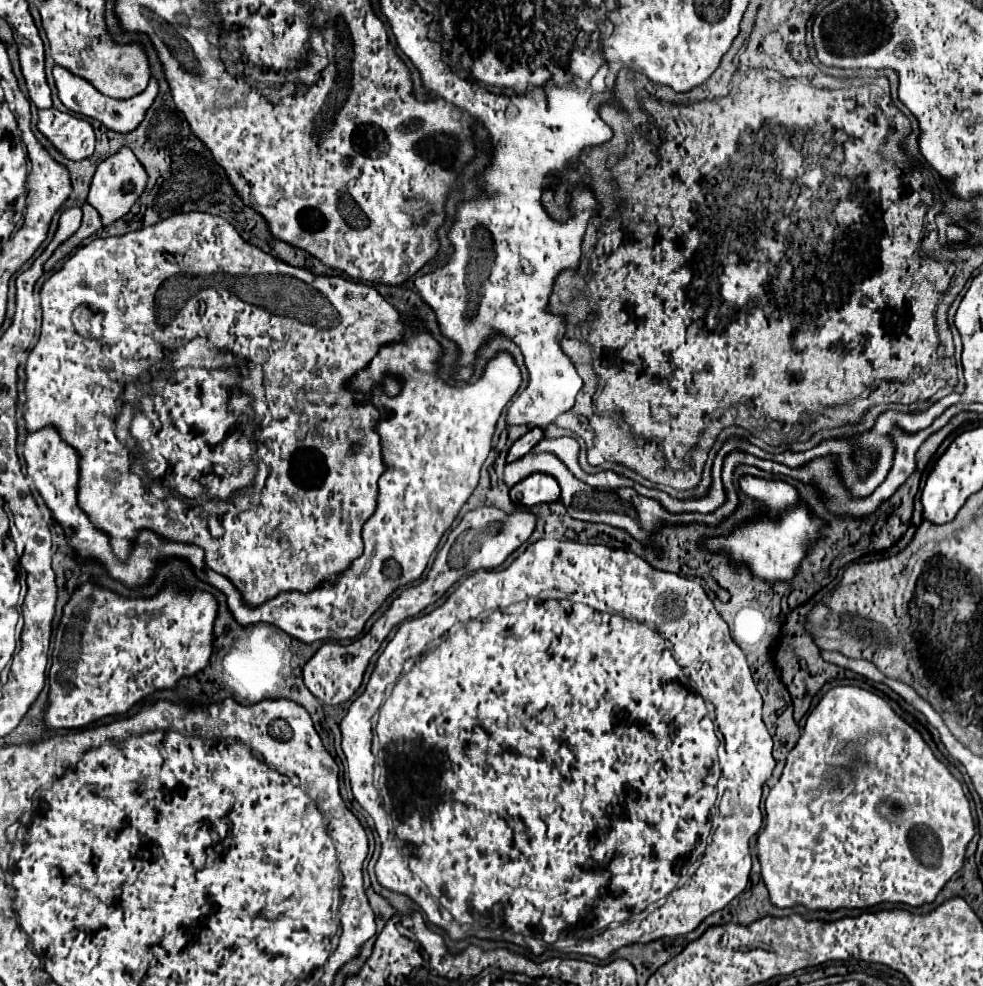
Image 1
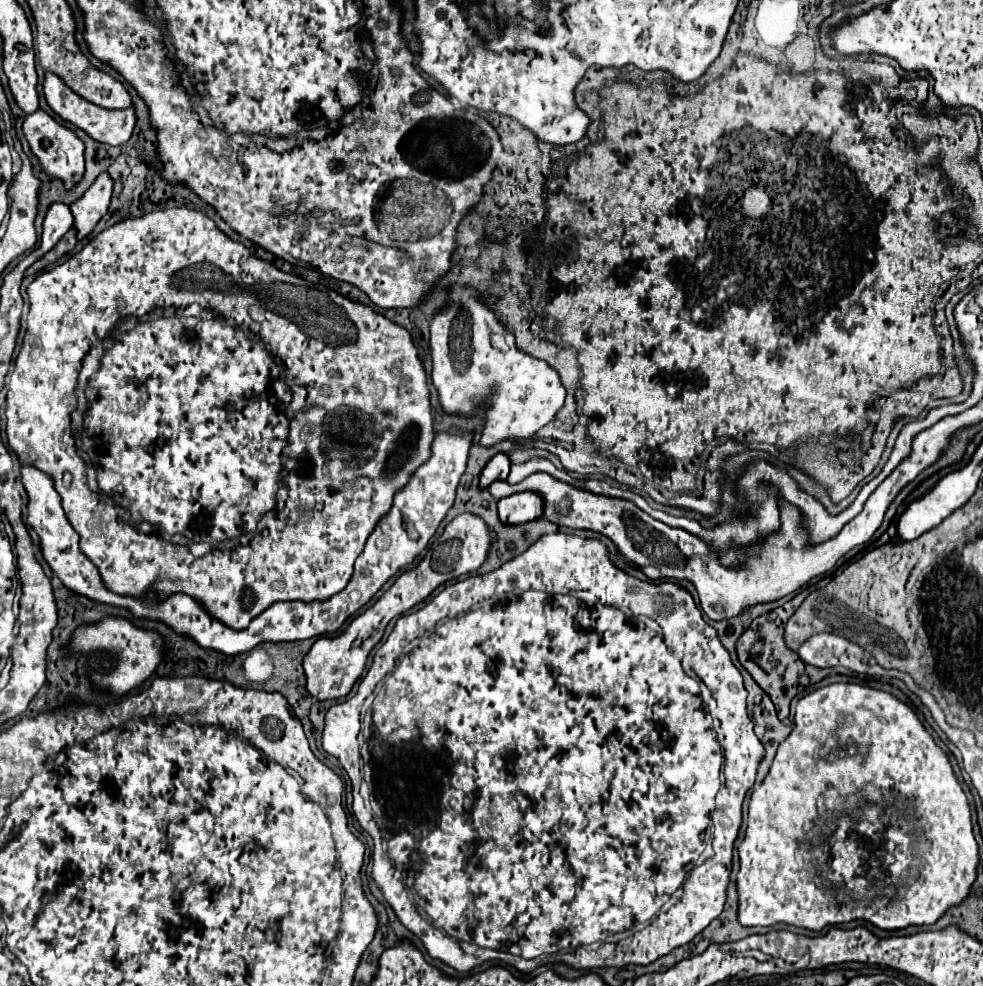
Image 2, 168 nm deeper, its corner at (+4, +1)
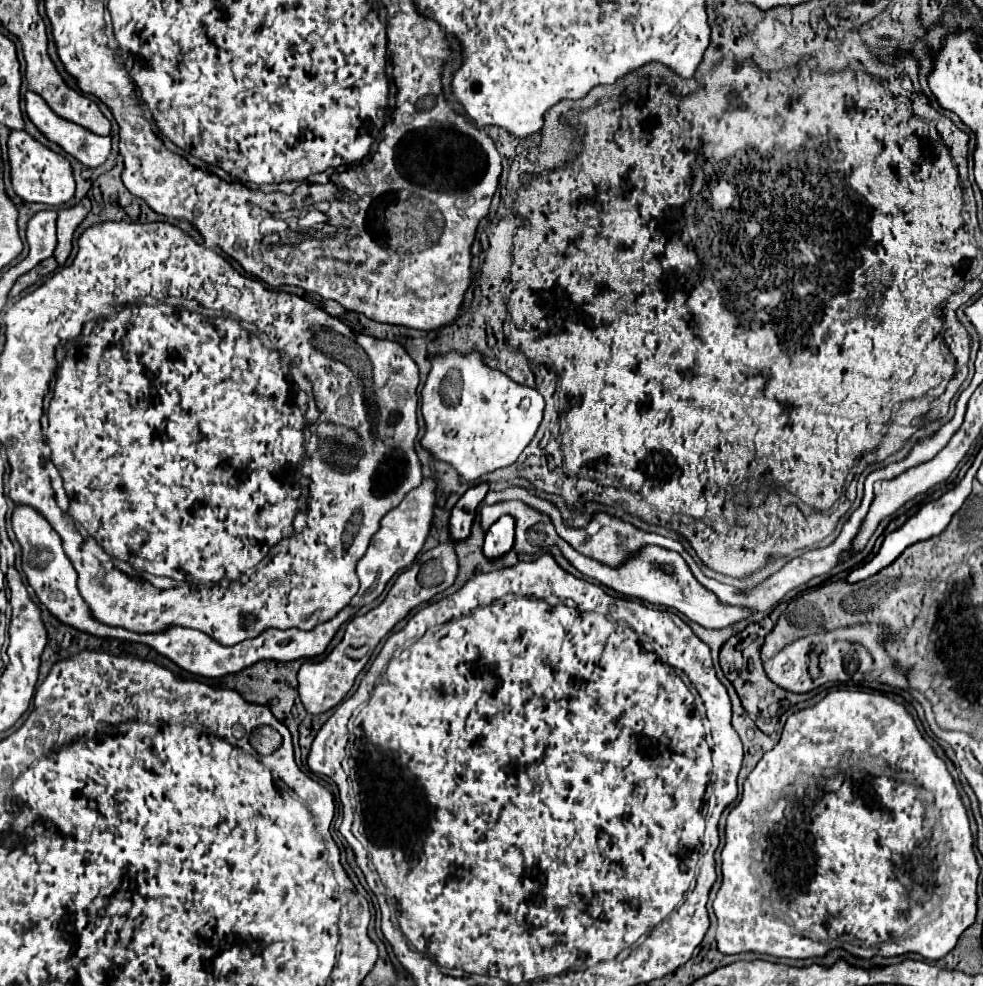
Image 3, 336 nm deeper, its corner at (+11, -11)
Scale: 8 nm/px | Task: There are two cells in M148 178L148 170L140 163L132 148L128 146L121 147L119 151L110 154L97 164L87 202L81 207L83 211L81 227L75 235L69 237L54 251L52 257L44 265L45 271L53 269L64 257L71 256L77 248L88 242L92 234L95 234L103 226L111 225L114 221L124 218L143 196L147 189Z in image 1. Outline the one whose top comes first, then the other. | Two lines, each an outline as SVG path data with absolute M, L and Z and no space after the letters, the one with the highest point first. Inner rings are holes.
M121 147L119 151L110 154L97 164L90 192L87 197L87 203L90 203L98 210L103 221L103 226L111 225L114 221L124 218L133 205L135 205L143 196L148 184L148 170L131 147Z
M84 203L81 209L83 211L83 219L80 229L54 251L52 257L50 257L44 265L45 271L53 269L58 261L62 261L64 257L71 256L77 248L88 242L92 234L95 234L96 231L99 231L99 229L103 227L100 213L98 213L98 210L90 205L90 203Z

